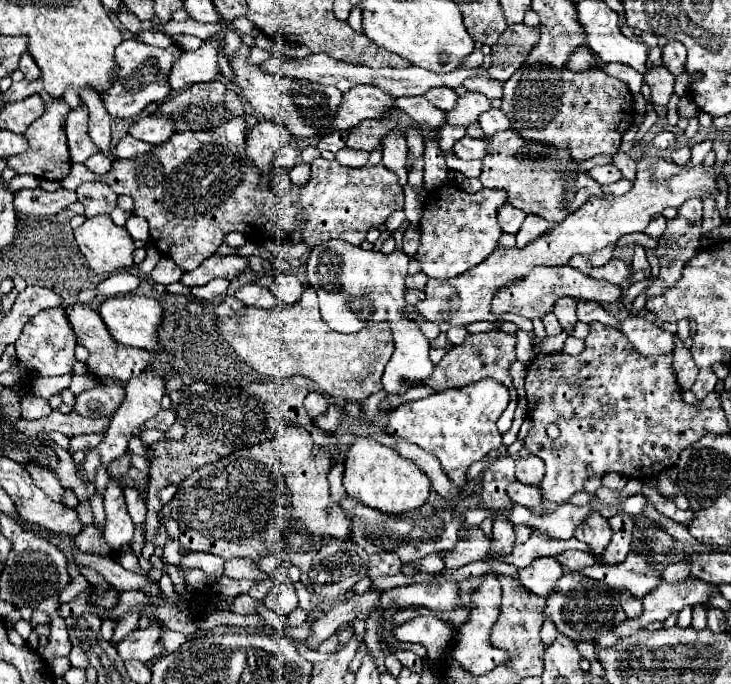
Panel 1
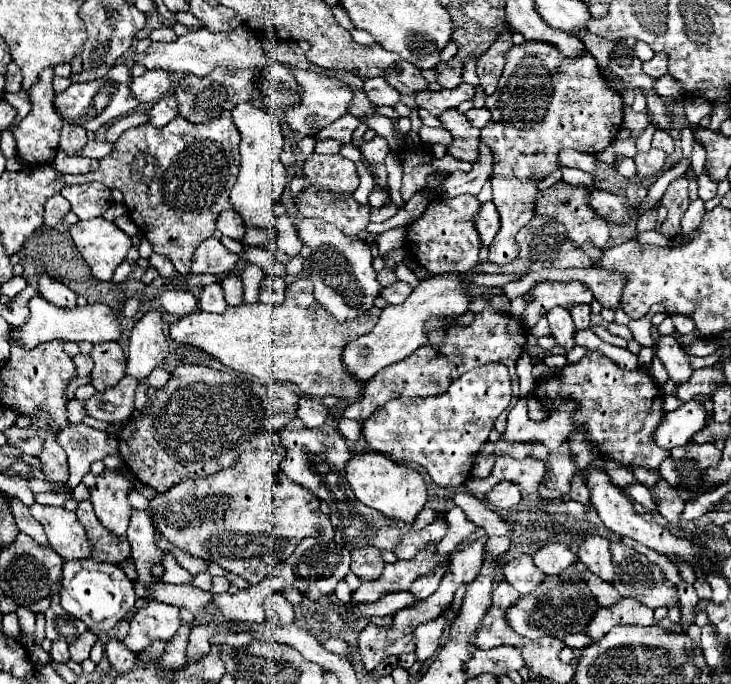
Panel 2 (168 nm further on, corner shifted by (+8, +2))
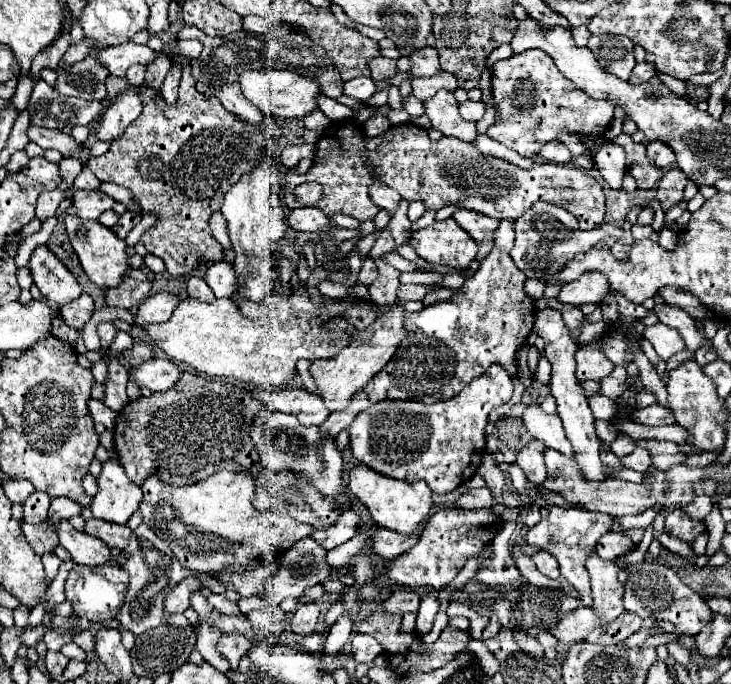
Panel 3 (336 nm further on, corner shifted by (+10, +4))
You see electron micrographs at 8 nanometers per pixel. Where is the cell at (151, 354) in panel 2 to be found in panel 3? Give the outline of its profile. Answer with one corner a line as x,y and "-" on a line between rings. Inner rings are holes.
168,292
152,294
144,298
144,302
140,302
134,322
138,328
144,328
148,324
166,322
178,304
180,304
180,298
176,294
168,294

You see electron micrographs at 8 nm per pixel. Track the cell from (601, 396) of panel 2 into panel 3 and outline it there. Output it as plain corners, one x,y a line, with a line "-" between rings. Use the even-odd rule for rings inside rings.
592,340
590,344
578,348
576,352
576,376
578,380
602,380
606,378
612,370
614,364
604,356
604,352
600,352
600,340

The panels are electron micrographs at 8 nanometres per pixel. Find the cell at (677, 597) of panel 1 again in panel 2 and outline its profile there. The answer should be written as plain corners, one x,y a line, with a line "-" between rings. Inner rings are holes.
620,598
612,606
600,608
594,618
586,624
584,634
598,640
606,632
610,632
614,626
620,624
634,624
634,626
652,626
654,624
654,610
642,606
640,602
634,602
632,598

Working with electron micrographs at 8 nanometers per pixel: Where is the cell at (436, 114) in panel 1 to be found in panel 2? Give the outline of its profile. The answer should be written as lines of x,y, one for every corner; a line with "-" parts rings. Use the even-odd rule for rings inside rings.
368,78
364,80
364,88
366,96
370,98
372,104
386,104
386,106
394,106
396,102
400,102
400,94
388,86
388,82
384,78

